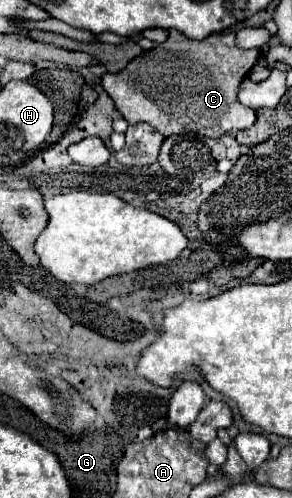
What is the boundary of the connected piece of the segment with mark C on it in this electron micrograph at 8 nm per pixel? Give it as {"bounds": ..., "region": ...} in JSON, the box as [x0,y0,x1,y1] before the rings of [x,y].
{"bounds":[101,31,257,137],"region":[[[169,31],[169,39],[157,45],[151,51],[135,57],[123,71],[105,73],[101,77],[103,89],[115,101],[117,111],[125,117],[129,125],[149,123],[163,137],[179,135],[179,133],[199,133],[203,137],[223,137],[225,133],[247,129],[255,123],[255,113],[237,101],[237,87],[243,77],[257,63],[257,49],[239,49],[235,45],[235,33],[213,33],[201,41],[185,37],[179,31]]]}

